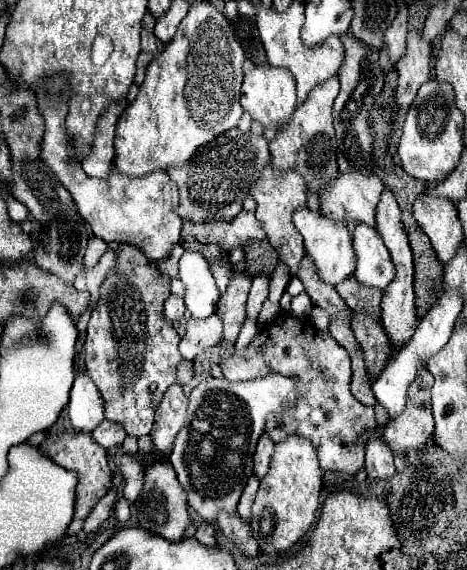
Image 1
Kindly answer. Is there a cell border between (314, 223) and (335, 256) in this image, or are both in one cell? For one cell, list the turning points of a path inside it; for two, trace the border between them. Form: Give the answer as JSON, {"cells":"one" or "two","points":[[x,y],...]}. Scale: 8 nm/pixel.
{"cells":"one","points":[[327,236]]}

